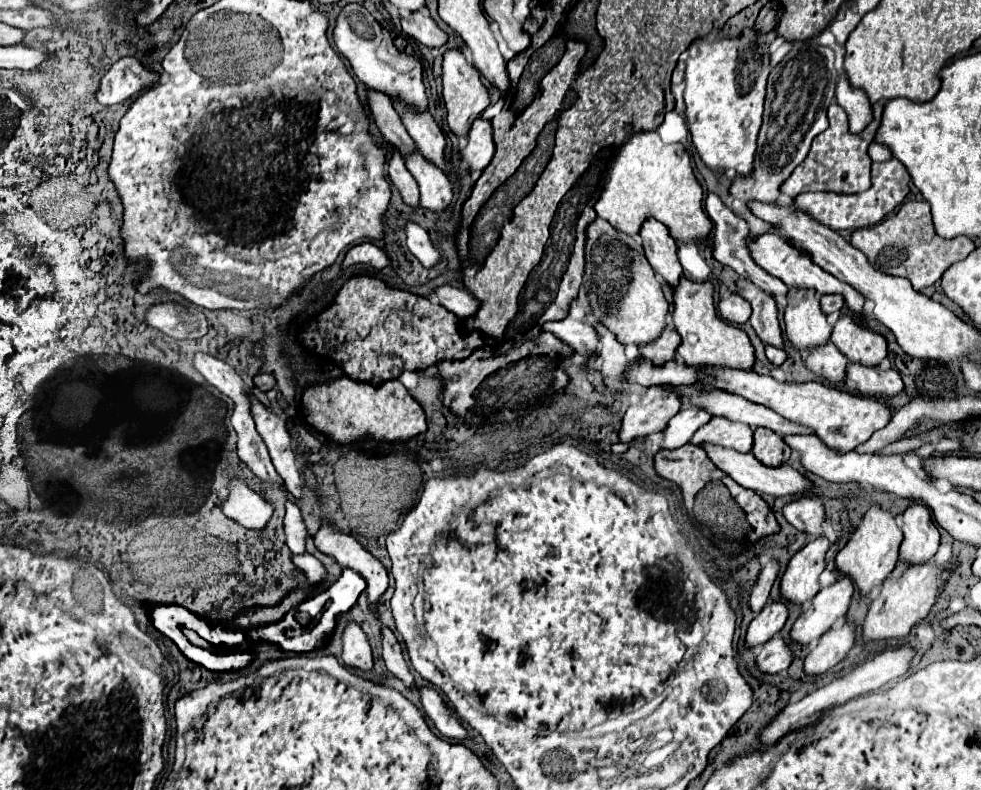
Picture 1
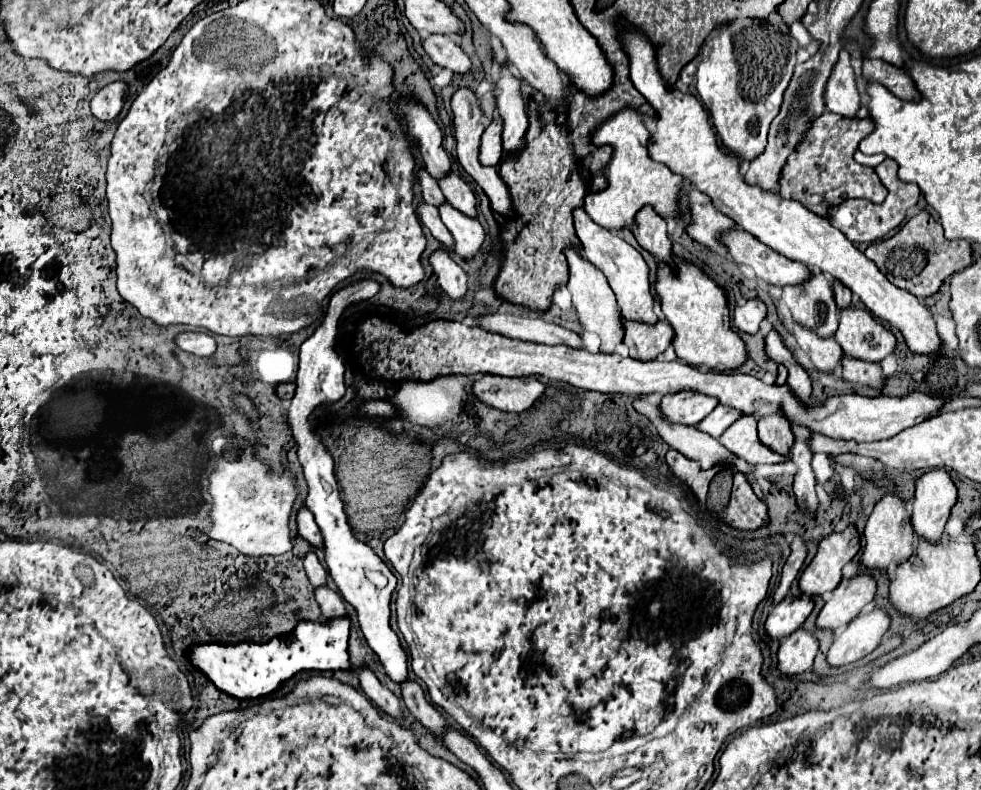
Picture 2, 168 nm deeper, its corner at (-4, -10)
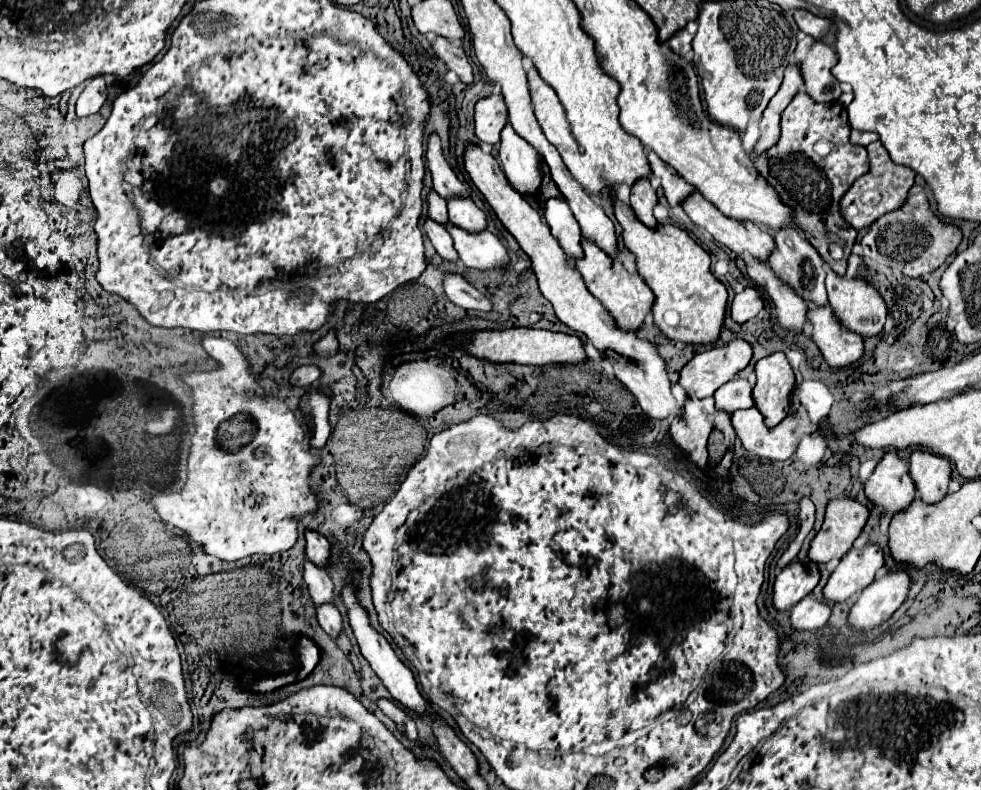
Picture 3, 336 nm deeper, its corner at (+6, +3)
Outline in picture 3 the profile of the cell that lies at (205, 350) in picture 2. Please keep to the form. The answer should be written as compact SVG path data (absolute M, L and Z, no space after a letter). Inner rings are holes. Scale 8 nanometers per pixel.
M203 336L201 346L219 362L219 370L183 376L185 384L191 386L195 398L193 418L182 420L189 420L189 424L194 424L195 427L187 434L184 426L183 438L185 444L189 444L187 484L181 494L167 494L165 487L165 492L153 496L153 506L165 522L187 532L191 540L199 542L207 554L221 560L235 562L253 554L271 556L285 552L297 540L299 518L317 508L317 502L307 484L307 476L319 458L313 456L305 444L307 428L303 428L303 422L287 408L285 402L263 396L263 390L255 382L255 376L249 372L245 356L231 340Z

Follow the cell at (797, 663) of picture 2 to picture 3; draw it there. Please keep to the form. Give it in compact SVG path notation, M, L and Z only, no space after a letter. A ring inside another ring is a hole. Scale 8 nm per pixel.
M811 594L805 596L791 608L791 626L793 630L809 630L817 632L825 626L831 616L831 608L825 602L817 602Z

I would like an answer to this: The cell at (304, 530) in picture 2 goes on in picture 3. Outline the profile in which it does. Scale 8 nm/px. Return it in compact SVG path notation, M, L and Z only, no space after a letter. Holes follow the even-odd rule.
M305 528L305 540L307 540L307 548L305 548L307 558L313 560L317 566L325 566L329 556L331 556L329 540L323 534L319 534L319 532L311 530L311 528Z

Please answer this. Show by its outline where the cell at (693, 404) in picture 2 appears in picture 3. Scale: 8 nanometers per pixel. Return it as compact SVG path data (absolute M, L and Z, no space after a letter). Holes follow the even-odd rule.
M733 340L721 348L695 354L695 358L681 368L677 384L685 388L689 398L709 398L749 364L751 354L751 346L745 340Z

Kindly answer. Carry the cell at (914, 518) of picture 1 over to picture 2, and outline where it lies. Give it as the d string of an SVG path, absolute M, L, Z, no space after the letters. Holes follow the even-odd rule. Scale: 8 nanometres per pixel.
M933 469L917 479L913 499L913 529L917 537L939 541L949 519L951 507L957 503L957 487L945 469Z

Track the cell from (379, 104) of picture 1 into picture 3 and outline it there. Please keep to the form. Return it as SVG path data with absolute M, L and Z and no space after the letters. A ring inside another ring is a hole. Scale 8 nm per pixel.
M431 188L427 194L427 204L429 204L429 216L441 224L447 222L447 202Z

